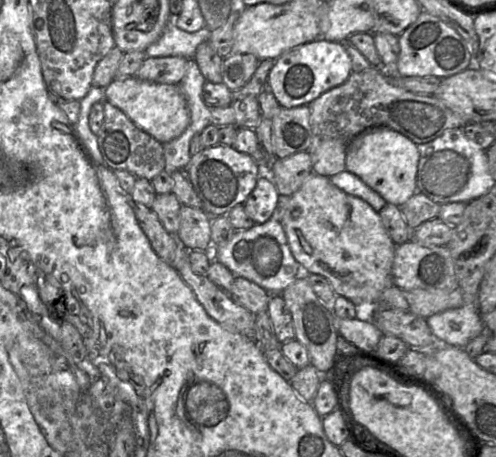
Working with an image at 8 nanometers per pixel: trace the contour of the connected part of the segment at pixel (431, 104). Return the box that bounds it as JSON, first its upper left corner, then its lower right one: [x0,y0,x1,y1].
[307,67,469,177]

